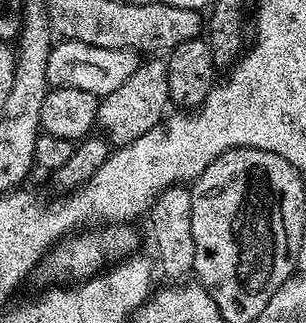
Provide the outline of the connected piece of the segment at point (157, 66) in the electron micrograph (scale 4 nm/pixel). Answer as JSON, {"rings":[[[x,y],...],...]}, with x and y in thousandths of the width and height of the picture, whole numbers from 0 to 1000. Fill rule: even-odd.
{"rings":[[[477,180],[454,195],[444,229],[431,229],[431,241],[405,254],[405,266],[389,266],[366,279],[366,291],[330,300],[317,393],[363,449],[395,452],[458,427],[458,415],[484,415],[484,402],[520,393],[556,331],[542,186]]]}

